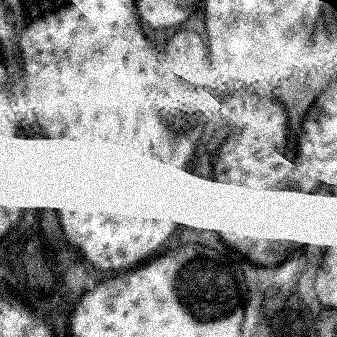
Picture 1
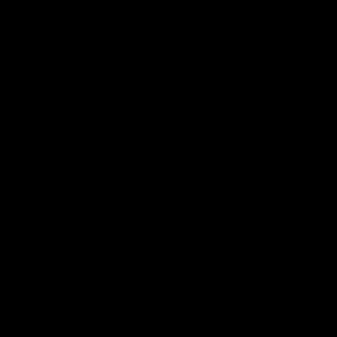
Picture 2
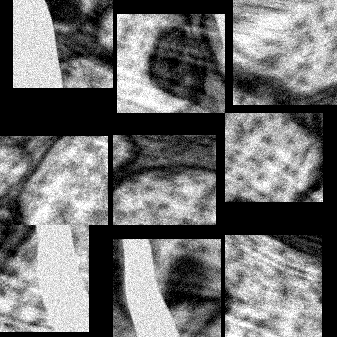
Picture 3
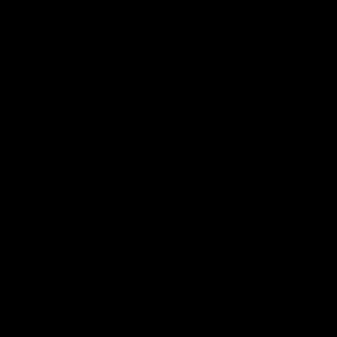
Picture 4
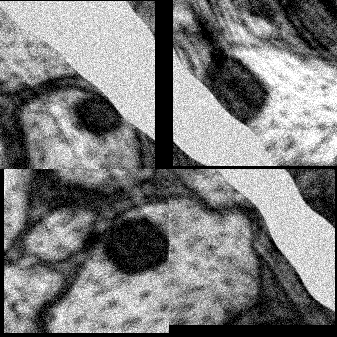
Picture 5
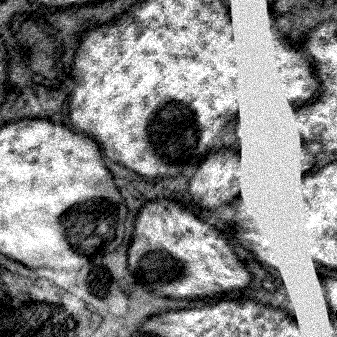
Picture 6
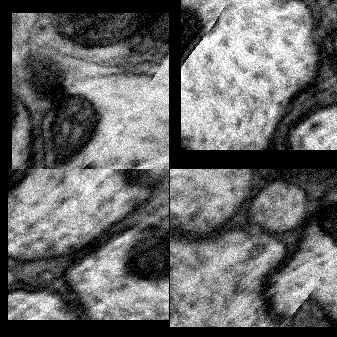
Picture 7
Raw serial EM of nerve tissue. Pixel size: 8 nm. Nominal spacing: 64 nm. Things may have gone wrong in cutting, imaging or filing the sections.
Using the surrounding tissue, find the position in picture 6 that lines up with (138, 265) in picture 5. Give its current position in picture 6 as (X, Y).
(183, 107)

